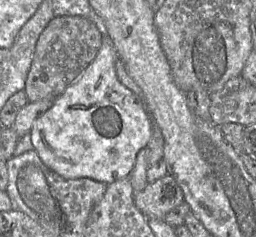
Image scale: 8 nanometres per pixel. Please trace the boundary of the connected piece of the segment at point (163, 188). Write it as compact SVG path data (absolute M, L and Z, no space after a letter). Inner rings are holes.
M171 174L148 183L133 196L136 207L147 217L164 219L173 208L184 202L184 194Z

